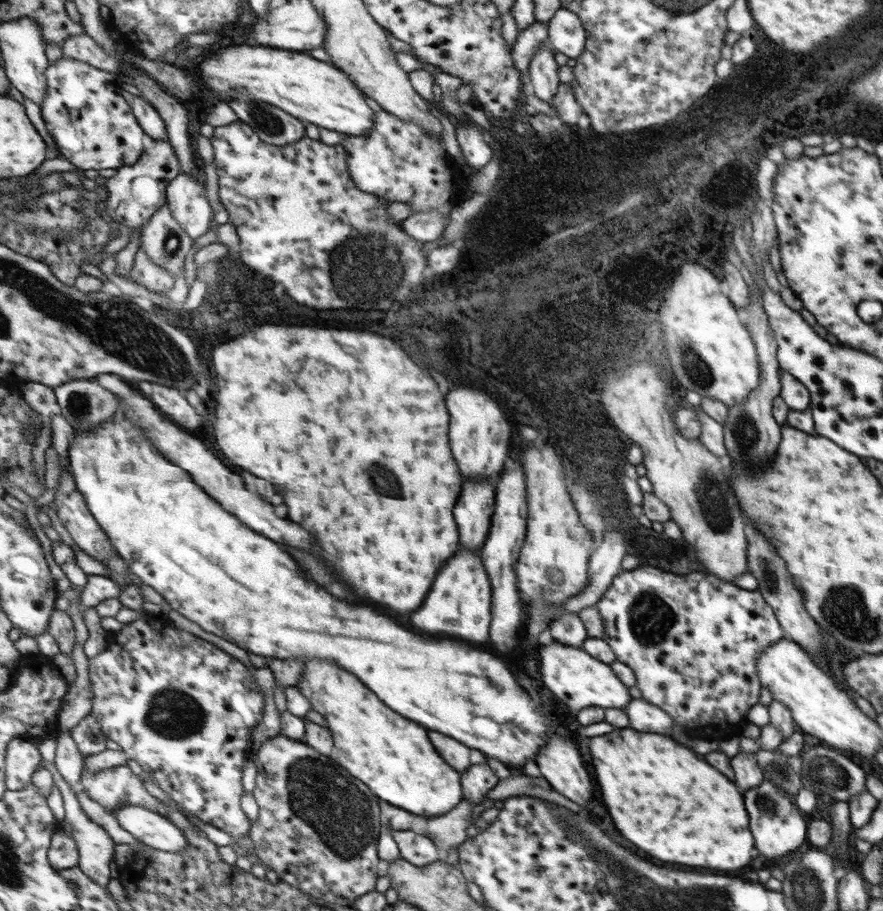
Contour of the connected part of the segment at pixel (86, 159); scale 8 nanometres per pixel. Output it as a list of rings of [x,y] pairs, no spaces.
[[[63,58],[51,63],[47,75],[49,93],[42,106],[43,120],[67,160],[83,171],[119,170],[141,161],[151,139],[123,93],[124,79],[119,73],[108,72],[73,58]]]

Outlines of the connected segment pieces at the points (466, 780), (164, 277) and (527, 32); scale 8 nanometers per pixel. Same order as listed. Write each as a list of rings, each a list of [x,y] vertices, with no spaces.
[[[472,764],[472,768],[462,774],[464,800],[476,805],[476,802],[482,801],[499,781],[488,764]]]
[[[143,245],[137,252],[132,273],[140,277],[143,286],[153,292],[168,292],[168,290],[174,290],[176,286],[176,277],[162,264],[159,264],[147,252],[147,249],[143,248]]]
[[[535,22],[528,28],[520,30],[512,49],[513,65],[518,70],[529,68],[532,57],[542,45],[550,45],[548,40],[549,34],[546,24]]]

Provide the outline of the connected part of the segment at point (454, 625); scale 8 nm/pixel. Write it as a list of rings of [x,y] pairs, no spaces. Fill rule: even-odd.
[[[462,547],[462,554],[440,572],[440,580],[436,580],[436,588],[432,588],[432,596],[428,596],[428,604],[414,612],[410,624],[420,628],[420,632],[428,632],[432,636],[454,636],[468,642],[486,642],[488,626],[492,620],[492,589],[486,574],[483,559],[471,549]]]

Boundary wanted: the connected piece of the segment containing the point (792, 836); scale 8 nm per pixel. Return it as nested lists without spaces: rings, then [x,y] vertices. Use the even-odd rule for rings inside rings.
[[[770,780],[762,781],[756,788],[744,794],[744,802],[750,814],[750,830],[754,834],[754,844],[758,852],[768,860],[784,860],[806,842],[806,830],[810,830],[810,826],[798,812],[798,806],[790,802],[788,794],[782,794],[782,789],[774,784]]]

